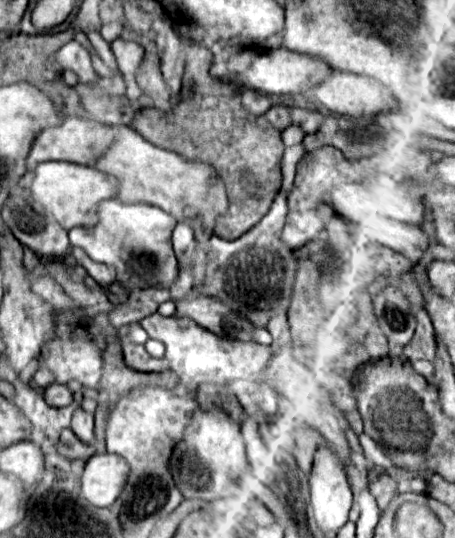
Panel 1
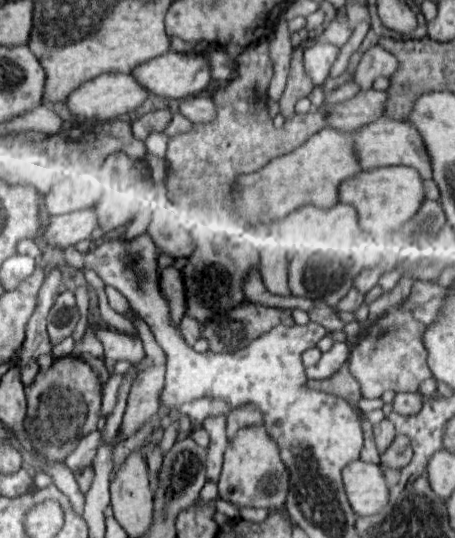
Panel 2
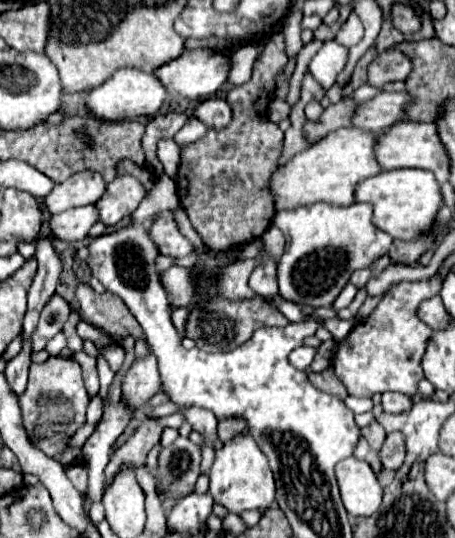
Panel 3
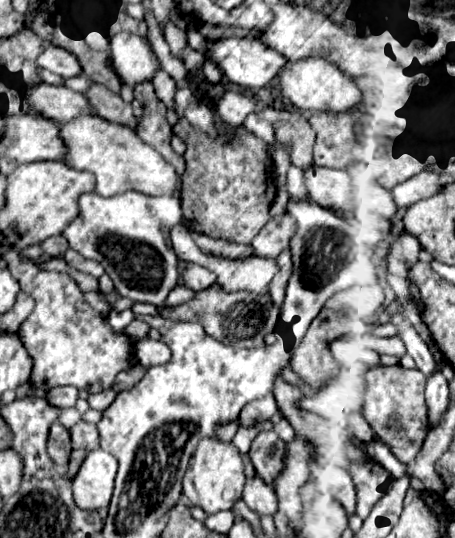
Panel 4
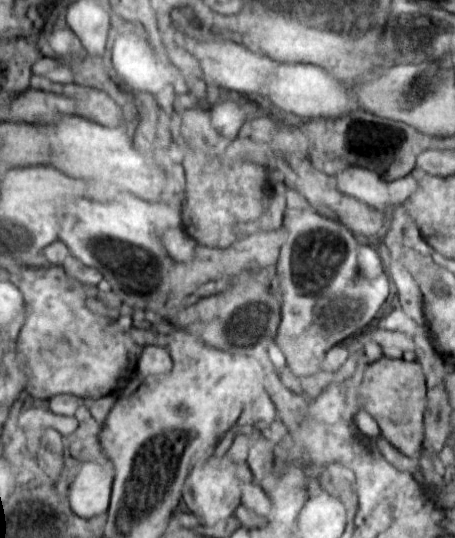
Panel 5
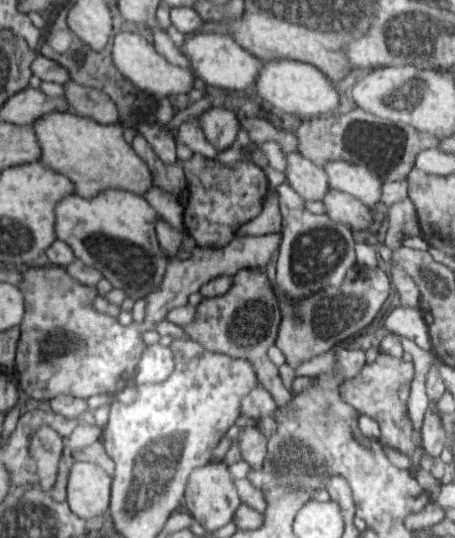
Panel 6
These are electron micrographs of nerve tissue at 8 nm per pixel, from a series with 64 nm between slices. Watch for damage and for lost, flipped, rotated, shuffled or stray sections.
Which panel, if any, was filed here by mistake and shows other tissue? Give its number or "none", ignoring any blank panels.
none

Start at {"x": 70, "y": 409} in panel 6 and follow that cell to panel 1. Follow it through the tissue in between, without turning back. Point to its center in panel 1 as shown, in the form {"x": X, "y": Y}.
{"x": 57, "y": 396}

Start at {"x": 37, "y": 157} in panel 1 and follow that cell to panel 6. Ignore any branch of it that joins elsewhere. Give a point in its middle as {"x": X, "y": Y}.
{"x": 0, "y": 145}

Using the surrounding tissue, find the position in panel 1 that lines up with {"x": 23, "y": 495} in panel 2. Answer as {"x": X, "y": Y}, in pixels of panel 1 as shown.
{"x": 437, "y": 499}

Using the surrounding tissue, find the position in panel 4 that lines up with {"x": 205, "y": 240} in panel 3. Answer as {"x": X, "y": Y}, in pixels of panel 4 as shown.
{"x": 250, "y": 233}

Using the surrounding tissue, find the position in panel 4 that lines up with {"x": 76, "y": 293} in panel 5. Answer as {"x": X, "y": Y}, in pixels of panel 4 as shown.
{"x": 77, "y": 286}

